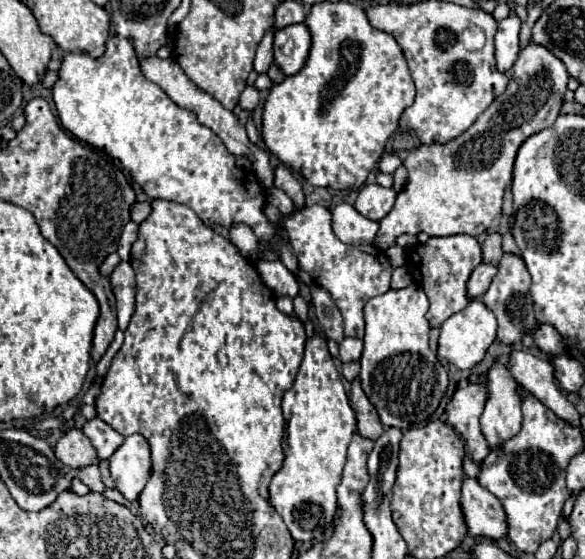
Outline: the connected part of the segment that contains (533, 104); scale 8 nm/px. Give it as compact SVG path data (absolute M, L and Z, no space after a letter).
M535 43L521 49L509 73L511 81L507 91L497 97L465 133L449 143L419 145L409 151L403 161L409 179L405 189L397 195L391 213L379 221L381 227L375 237L379 249L389 249L403 233L417 235L423 231L429 237L467 233L477 237L499 225L503 193L505 187L511 185L515 155L527 137L553 127L569 79L563 61Z

